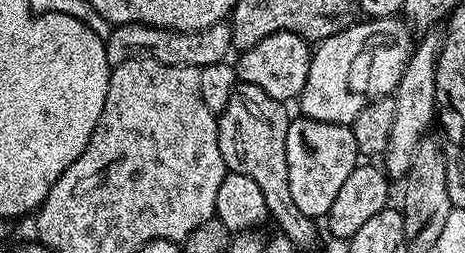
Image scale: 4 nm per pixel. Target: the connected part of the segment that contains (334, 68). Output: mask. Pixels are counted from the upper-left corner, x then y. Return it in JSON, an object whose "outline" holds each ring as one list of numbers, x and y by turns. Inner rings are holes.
{"outline":[[399,17,363,19,318,42,311,54,305,87,297,98,297,104,303,108,302,116,350,126,372,99,392,96,399,85,399,74,405,71,411,57,413,37,411,41,407,29,408,22],[375,53,384,53,387,58,382,61]]}

